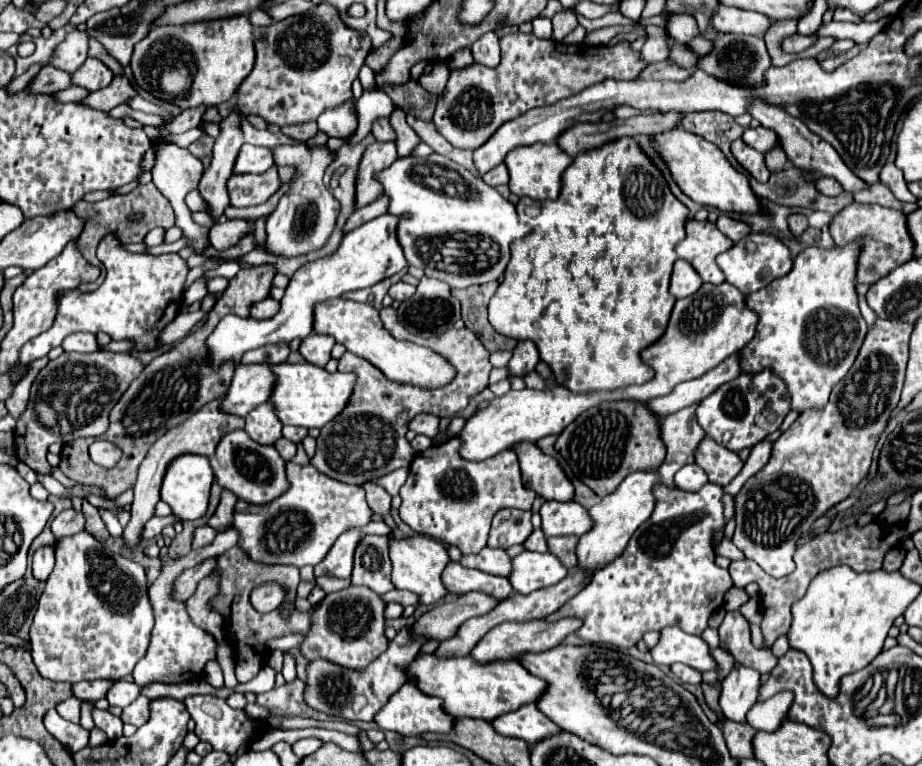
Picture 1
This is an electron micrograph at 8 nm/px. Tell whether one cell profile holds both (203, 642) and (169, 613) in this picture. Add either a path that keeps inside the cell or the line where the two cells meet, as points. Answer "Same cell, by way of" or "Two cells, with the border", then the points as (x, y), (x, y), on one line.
Same cell, by way of (176, 628)

